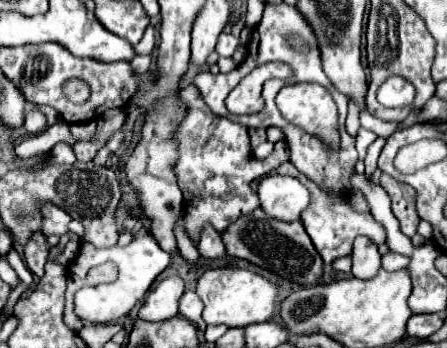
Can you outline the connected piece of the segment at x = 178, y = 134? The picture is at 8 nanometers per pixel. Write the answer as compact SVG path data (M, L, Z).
M191 84L183 86L177 96L185 102L187 114L173 132L179 150L179 158L173 166L173 172L183 192L183 206L187 212L185 230L195 242L199 238L199 228L203 222L211 222L217 232L223 232L233 220L247 212L253 212L259 206L259 196L251 190L251 182L259 176L269 174L273 170L273 160L275 168L287 160L287 142L277 142L271 156L259 160L251 152L247 126L215 116L203 104Z

